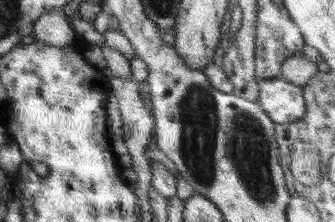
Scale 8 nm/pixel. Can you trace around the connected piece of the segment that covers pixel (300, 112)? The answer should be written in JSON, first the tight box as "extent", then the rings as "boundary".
{"extent":[257,76,306,124],"boundary":[[[281,76],[258,82],[257,103],[277,124],[298,121],[306,113],[306,102],[300,86]]]}

